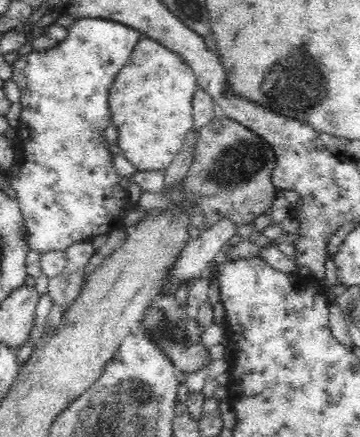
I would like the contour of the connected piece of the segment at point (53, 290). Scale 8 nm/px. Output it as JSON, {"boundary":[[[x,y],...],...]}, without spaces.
{"boundary":[[[90,241],[76,242],[65,253],[65,267],[62,272],[48,281],[48,295],[63,311],[67,310],[79,295],[86,275],[86,266],[97,259],[96,249]]]}

